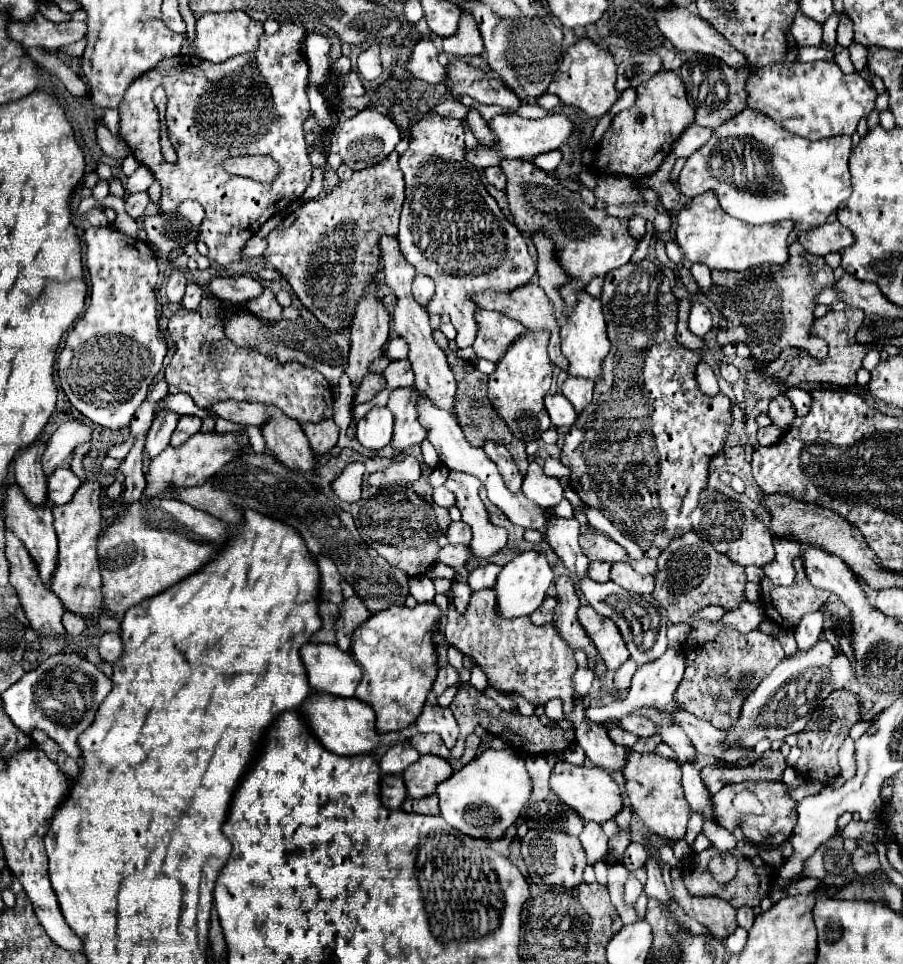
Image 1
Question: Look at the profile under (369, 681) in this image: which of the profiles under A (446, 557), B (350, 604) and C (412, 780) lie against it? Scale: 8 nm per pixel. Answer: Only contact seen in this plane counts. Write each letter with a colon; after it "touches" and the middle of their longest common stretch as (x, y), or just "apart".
A: apart
B: touches (355, 629)
C: apart

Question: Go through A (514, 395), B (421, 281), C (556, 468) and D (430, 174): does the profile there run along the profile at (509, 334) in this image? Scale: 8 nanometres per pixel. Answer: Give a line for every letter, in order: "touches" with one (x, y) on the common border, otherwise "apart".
A: touches (509, 345)
B: apart
C: apart
D: touches (477, 326)

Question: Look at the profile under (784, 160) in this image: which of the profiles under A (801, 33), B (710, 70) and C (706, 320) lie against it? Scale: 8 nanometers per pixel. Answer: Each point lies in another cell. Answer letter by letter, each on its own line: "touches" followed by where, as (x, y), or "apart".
A: apart
B: touches (730, 118)
C: apart

